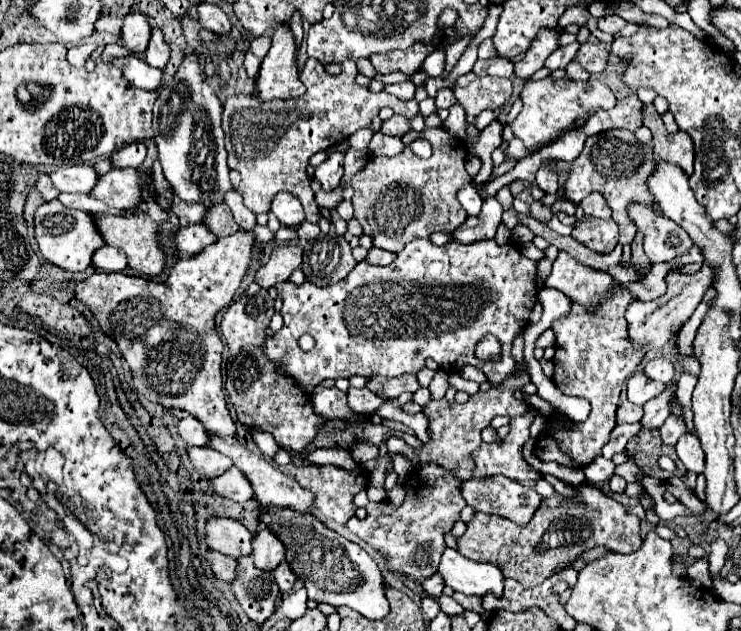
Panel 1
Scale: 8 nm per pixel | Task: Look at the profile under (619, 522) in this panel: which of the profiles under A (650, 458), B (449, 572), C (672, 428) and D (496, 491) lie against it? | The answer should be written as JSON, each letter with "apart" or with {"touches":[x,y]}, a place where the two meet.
{"A":"apart","B":{"touches":[482,562]},"C":"apart","D":{"touches":[510,518]}}

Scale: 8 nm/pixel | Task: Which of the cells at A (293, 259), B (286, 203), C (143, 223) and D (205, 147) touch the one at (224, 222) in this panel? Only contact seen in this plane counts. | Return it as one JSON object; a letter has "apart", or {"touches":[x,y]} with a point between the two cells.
{"A":"apart","B":"apart","C":"apart","D":{"touches":[214,205]}}

